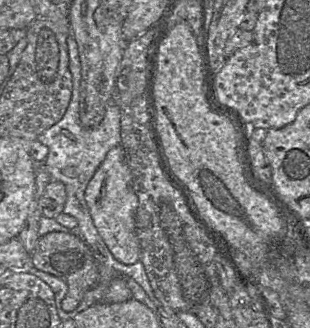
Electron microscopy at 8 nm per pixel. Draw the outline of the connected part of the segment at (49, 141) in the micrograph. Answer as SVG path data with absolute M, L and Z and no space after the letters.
M71 29L67 39L67 48L69 55L69 70L72 74L73 82L72 96L68 108L61 120L46 129L37 137L37 140L49 149L48 156L43 163L44 169L50 173L52 180L62 182L65 185L67 200L63 213L71 215L78 220L77 235L80 236L90 248L93 257L98 264L114 269L121 277L129 277L135 280L144 289L154 304L160 305L154 296L144 265L140 261L132 265L125 265L114 258L99 235L85 201L85 189L89 181L104 161L107 153L121 143L121 110L116 104L110 104L106 109L103 120L96 128L85 128L82 126L79 117L81 61L78 45L71 35Z

